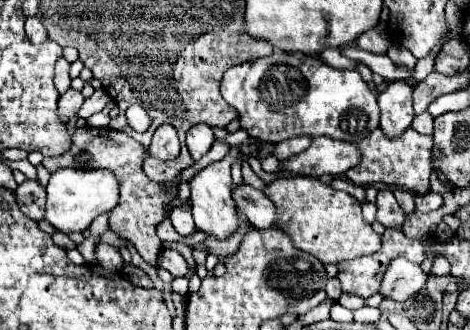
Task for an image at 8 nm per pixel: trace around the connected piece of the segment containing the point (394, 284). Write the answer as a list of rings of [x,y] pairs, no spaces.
[[[398,257],[388,265],[384,273],[380,295],[392,301],[406,301],[408,297],[416,295],[426,281],[428,281],[428,275],[422,271],[422,267],[412,265],[404,257]]]

